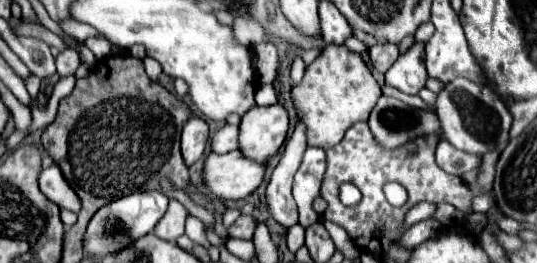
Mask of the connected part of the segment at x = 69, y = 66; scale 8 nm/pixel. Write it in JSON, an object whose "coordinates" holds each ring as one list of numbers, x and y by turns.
{"coordinates":[[66,48,64,52,60,52,56,56,56,72,60,76,68,76,68,74,74,74,76,68,80,66,80,56,76,50,72,48]]}

